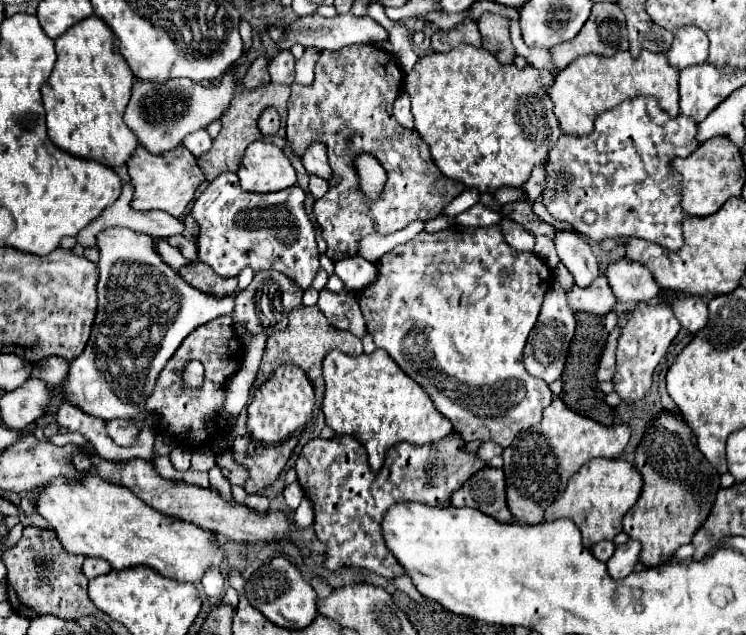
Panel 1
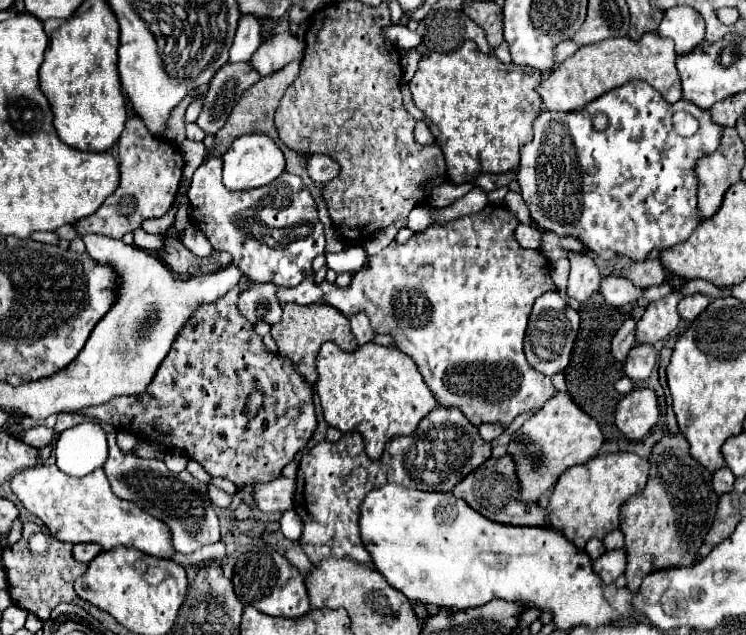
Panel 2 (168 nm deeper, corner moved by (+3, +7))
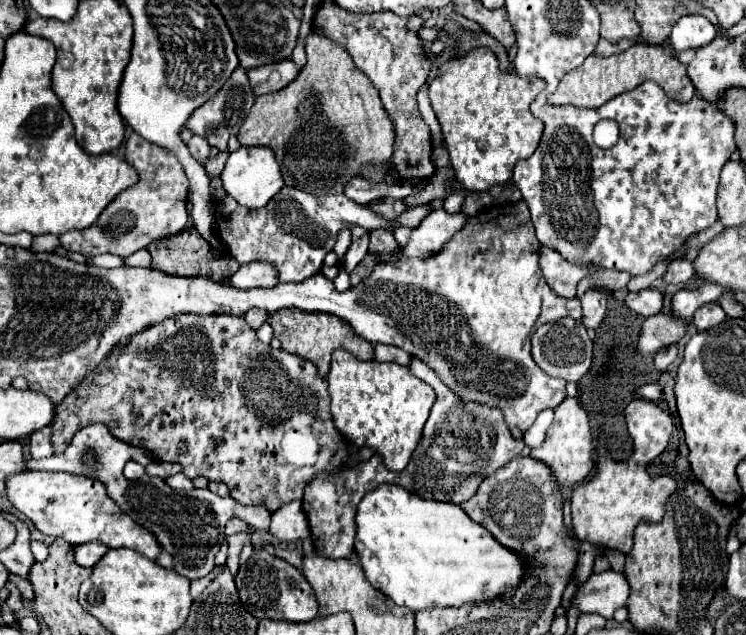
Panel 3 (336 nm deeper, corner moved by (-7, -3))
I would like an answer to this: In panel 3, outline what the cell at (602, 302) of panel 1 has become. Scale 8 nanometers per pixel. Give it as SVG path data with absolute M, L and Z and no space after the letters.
M645 288L635 294L627 294L625 304L641 316L653 316L663 308L663 294L657 288Z

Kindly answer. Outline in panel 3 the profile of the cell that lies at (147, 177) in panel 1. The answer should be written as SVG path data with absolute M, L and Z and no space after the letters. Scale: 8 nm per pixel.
M131 134L125 144L125 158L139 172L139 182L121 194L103 210L97 222L87 230L75 230L59 236L59 244L69 252L79 252L83 256L97 254L115 254L121 258L131 256L133 252L147 248L147 244L163 240L167 236L179 234L187 224L187 194L189 182L183 166L169 150L147 142L139 134Z

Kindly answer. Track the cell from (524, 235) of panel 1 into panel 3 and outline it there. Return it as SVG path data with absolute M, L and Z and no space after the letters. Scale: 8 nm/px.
M541 248L539 262L547 284L555 294L563 298L575 298L579 280L588 277L595 268L595 266L573 266L551 248Z

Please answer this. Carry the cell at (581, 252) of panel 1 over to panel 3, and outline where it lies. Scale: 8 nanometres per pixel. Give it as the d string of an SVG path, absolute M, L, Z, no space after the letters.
M589 290L581 298L581 308L583 308L583 318L581 324L585 328L597 328L605 316L605 304L607 296L599 290Z

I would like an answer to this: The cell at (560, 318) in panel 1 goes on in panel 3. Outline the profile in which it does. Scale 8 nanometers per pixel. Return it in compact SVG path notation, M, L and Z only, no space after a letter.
M561 318L561 320L545 322L533 334L533 348L531 348L533 360L549 376L563 378L567 382L579 382L579 378L589 370L591 350L593 350L593 342L589 340L585 326L573 318Z

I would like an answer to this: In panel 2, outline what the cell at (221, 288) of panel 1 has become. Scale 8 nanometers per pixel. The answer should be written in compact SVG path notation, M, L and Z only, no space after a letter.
M167 236L165 248L157 252L157 256L177 274L177 276L201 276L201 274L213 274L221 268L227 268L231 264L231 256L227 252L213 252L207 258L197 258L191 254L179 238Z

